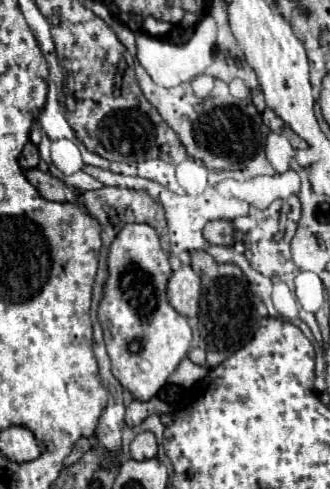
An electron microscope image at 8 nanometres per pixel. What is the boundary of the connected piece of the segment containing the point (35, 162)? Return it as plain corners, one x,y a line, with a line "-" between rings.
27,142
21,156
19,156
19,166
23,170
31,170
31,168
37,168
39,166
39,152
37,152
37,146
33,142

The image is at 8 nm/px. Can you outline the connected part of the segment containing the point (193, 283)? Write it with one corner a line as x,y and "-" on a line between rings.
181,266
175,270
167,284
167,298
169,304
183,316
195,316
199,310
199,294
201,294
201,280
191,270
191,266

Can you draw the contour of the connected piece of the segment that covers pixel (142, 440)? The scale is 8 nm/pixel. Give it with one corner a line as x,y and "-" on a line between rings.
139,432
131,442
131,458
147,460
147,458
155,458
155,454
157,454
157,442
153,432

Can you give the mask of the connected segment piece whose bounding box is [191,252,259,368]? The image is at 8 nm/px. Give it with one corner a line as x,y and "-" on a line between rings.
197,252
191,256
191,266
193,270
201,276
203,280
203,300
205,306
201,304
201,314
199,314
199,324
205,330
205,342
207,342
207,366
215,368
219,362
223,362
227,356
231,356
233,352
237,352
239,348
243,348
241,344
247,344
259,324
259,314
253,308
251,302
251,292
249,292
249,284
247,278
243,276
241,268
235,264
221,264
221,272
219,272
219,264
215,262
215,258
211,258
207,252

